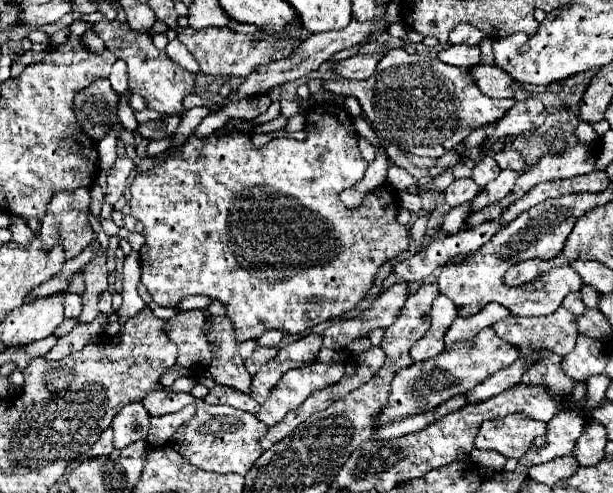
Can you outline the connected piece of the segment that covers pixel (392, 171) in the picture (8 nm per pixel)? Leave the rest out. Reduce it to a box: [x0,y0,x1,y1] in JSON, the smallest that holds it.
[387,160,418,190]

